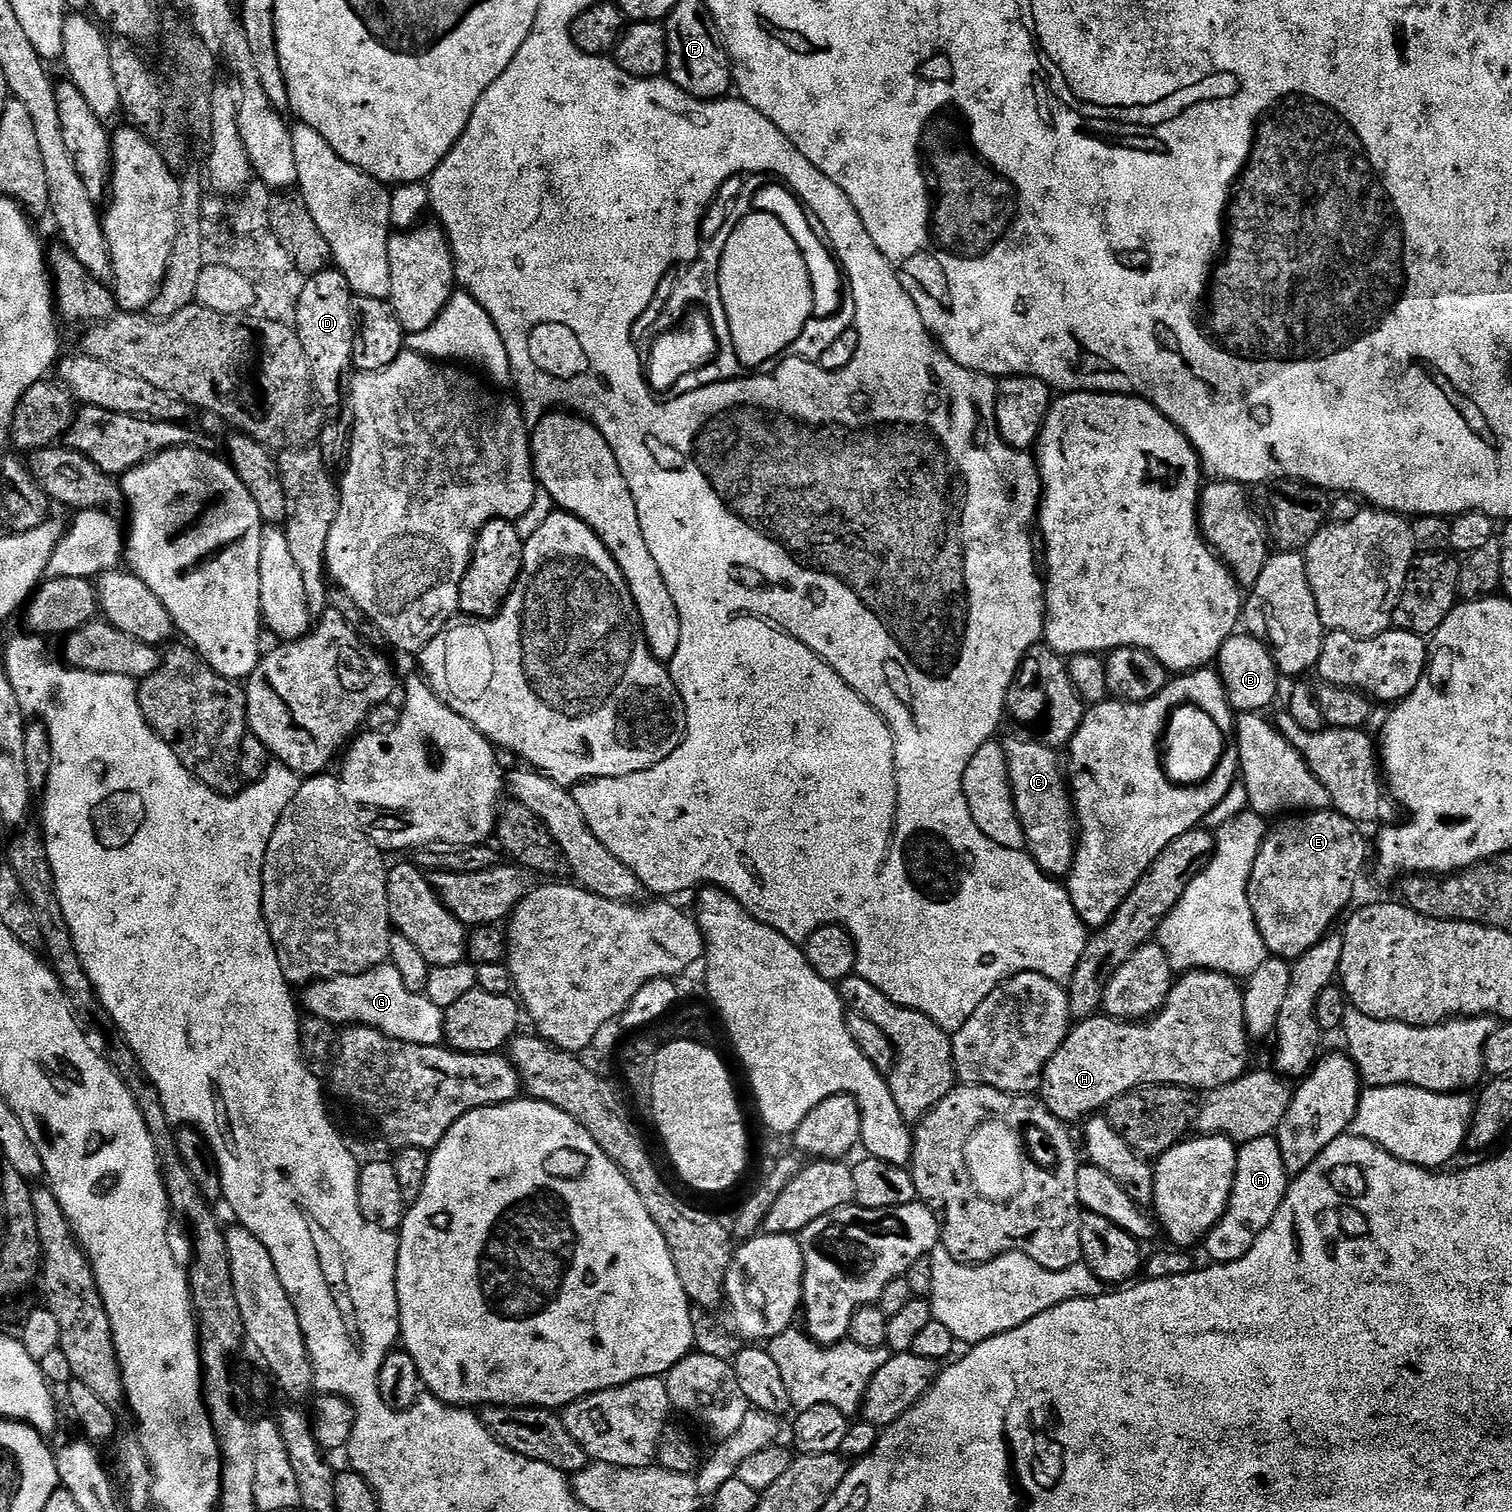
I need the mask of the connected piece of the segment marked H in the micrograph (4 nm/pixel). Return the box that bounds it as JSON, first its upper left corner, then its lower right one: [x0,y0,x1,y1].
[1042,970,1250,1122]

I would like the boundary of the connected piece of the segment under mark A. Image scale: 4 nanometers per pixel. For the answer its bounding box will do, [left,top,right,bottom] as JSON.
[1206,1135,1290,1264]

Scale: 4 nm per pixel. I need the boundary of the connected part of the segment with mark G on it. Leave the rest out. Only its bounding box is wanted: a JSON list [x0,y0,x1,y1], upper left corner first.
[302,962,444,1046]

